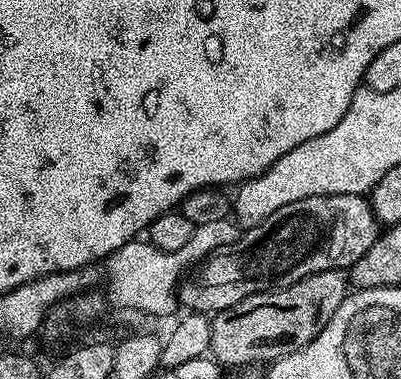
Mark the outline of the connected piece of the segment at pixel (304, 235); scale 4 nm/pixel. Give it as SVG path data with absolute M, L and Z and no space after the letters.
M363 195L312 196L284 205L255 228L239 234L234 244L224 245L198 263L177 286L177 302L190 313L217 313L236 305L241 299L261 291L276 291L300 281L305 275L349 269L372 245L380 234L380 224L374 217L370 200Z

